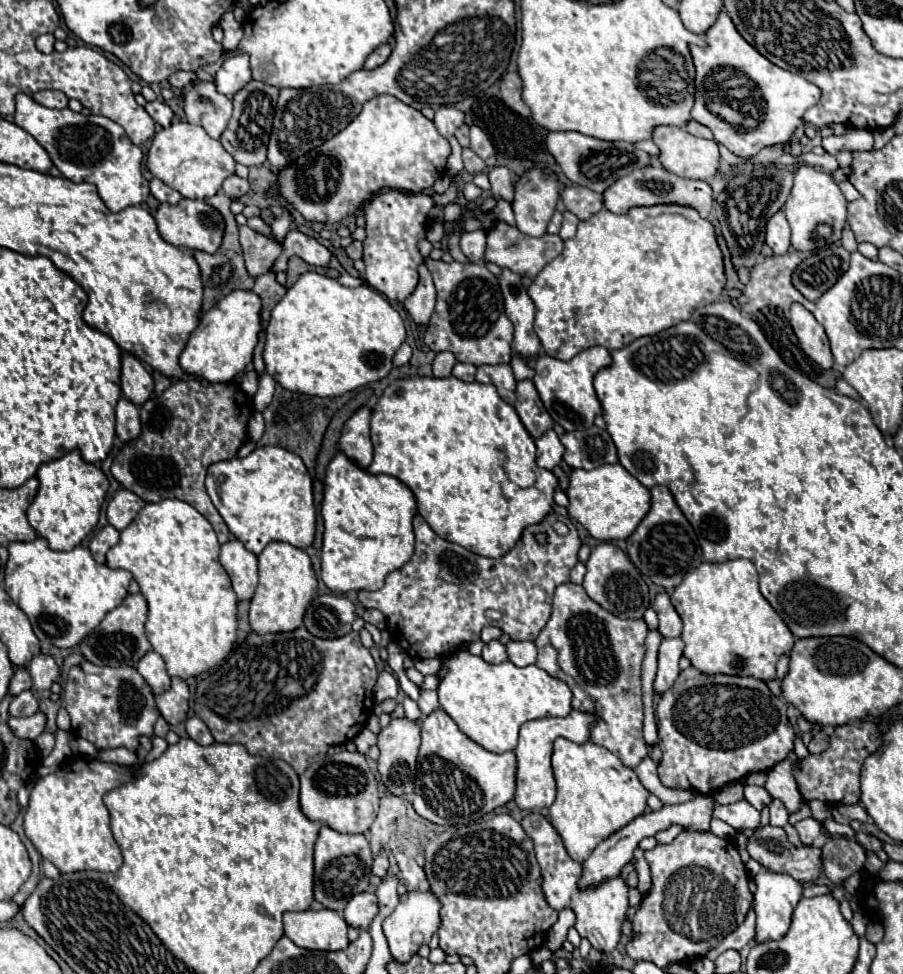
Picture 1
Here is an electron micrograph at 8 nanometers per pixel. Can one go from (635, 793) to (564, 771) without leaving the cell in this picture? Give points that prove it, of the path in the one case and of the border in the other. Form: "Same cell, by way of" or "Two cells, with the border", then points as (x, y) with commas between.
Same cell, by way of (587, 774), (577, 772)

